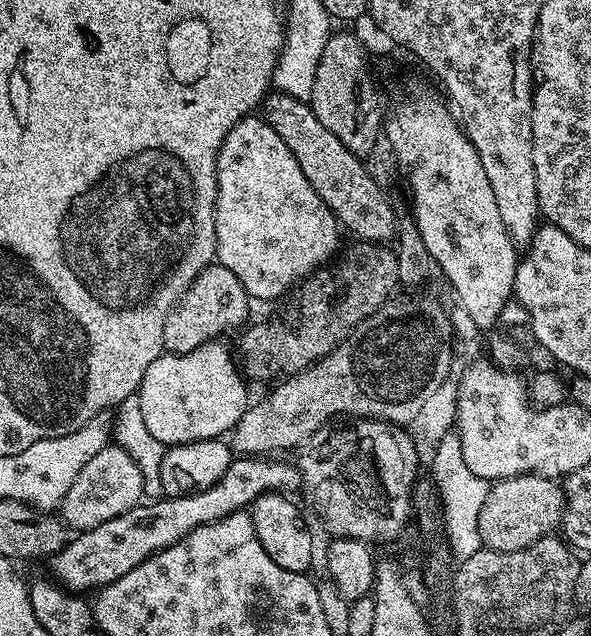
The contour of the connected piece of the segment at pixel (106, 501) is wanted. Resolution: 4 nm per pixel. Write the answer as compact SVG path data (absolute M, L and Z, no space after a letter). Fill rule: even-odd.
M107 445L86 462L58 506L58 515L73 532L89 531L110 517L118 517L145 498L143 477L130 454L120 446Z

